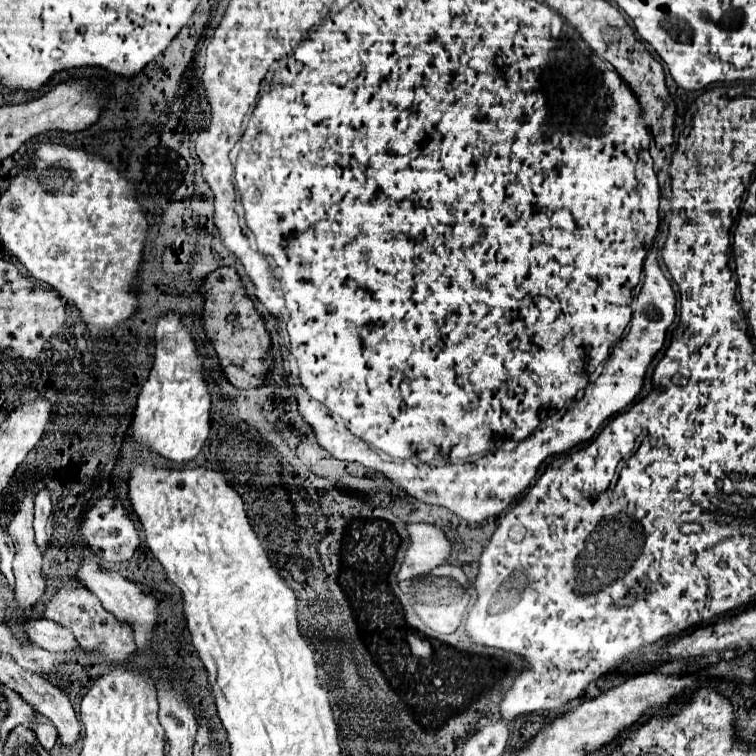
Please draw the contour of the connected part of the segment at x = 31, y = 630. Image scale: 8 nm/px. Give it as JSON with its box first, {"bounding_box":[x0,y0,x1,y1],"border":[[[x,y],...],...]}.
{"bounding_box":[22,619,78,653],"border":[[[30,619],[26,621],[26,625],[22,625],[22,629],[28,633],[30,641],[46,651],[54,651],[54,653],[66,653],[78,647],[74,635],[70,629],[48,621],[48,619]]]}

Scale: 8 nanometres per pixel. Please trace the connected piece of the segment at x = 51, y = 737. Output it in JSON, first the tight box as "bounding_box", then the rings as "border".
{"bounding_box":[34,725,58,751],"border":[[[36,725],[34,727],[34,735],[36,735],[36,739],[38,739],[38,743],[46,749],[46,751],[50,751],[52,747],[54,747],[54,741],[58,739],[58,733],[56,733],[56,729],[54,729],[54,725]]]}

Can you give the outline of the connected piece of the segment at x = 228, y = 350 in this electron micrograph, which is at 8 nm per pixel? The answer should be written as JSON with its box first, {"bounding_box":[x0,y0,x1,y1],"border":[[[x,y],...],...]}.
{"bounding_box":[198,267,272,389],"border":[[[222,267],[208,273],[198,289],[204,297],[204,331],[214,345],[220,359],[224,379],[228,379],[238,389],[250,389],[264,385],[266,373],[272,367],[272,359],[266,355],[270,349],[270,335],[264,327],[262,315],[256,313],[254,303],[246,297],[240,277],[232,267]]]}

